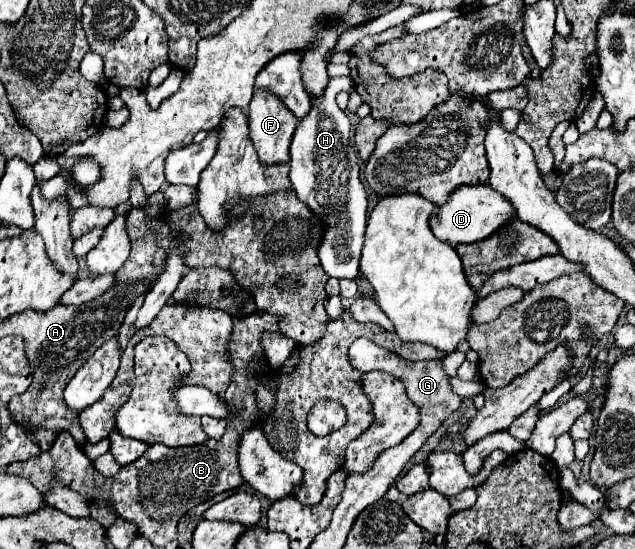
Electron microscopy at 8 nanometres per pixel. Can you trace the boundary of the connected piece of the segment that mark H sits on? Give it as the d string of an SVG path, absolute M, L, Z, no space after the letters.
M350 76L333 77L321 95L311 97L309 113L299 121L291 141L289 179L297 197L327 225L323 245L319 245L319 259L329 277L357 279L359 257L367 221L367 195L359 179L359 157L349 137L349 119L337 107L335 95L339 91L353 91Z

